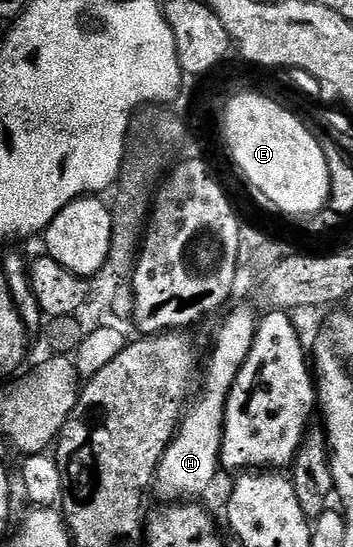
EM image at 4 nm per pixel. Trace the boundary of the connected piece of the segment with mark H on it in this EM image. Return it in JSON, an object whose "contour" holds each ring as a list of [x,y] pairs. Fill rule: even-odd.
{"contour":[[[242,305],[234,309],[226,317],[226,322],[218,329],[214,337],[214,350],[210,353],[210,362],[206,365],[206,382],[202,385],[202,394],[194,406],[189,406],[183,416],[177,433],[170,440],[164,451],[162,461],[158,464],[156,489],[171,502],[178,503],[183,499],[198,499],[201,493],[210,489],[210,484],[220,474],[222,459],[222,424],[226,410],[226,396],[236,383],[236,375],[240,375],[240,367],[248,359],[252,351],[254,336],[258,330],[259,314],[254,314],[248,306]]]}

